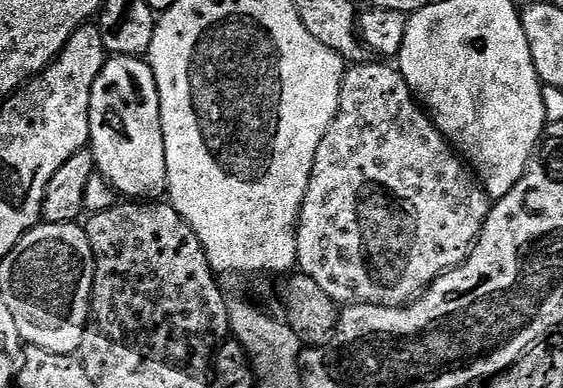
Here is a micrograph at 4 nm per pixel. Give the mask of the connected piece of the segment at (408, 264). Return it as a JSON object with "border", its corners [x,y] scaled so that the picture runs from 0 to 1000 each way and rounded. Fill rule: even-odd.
{"border":[[[650,157],[627,170],[622,170],[613,186],[609,209],[606,211],[606,268],[599,284],[595,312],[588,312],[588,322],[581,332],[581,343],[574,353],[574,363],[567,363],[567,384],[560,394],[560,425],[552,436],[552,456],[545,477],[545,497],[542,515],[535,521],[535,549],[528,557],[528,688],[533,706],[552,714],[552,724],[560,724],[560,735],[567,735],[567,745],[574,745],[574,755],[581,755],[581,765],[588,765],[602,786],[625,786],[631,781],[657,781],[659,786],[680,786],[682,791],[716,791],[734,778],[735,771],[746,771],[748,760],[758,747],[783,709],[792,709],[805,688],[813,688],[817,678],[826,673],[833,660],[835,647],[840,644],[840,629],[845,626],[847,613],[854,608],[858,580],[869,557],[869,539],[872,515],[861,500],[861,485],[854,479],[853,469],[844,459],[838,438],[822,418],[817,399],[799,379],[798,369],[787,351],[776,325],[769,320],[767,307],[762,304],[753,276],[737,253],[734,232],[723,219],[723,209],[712,196],[710,180],[703,170],[693,168],[684,157]]]}

